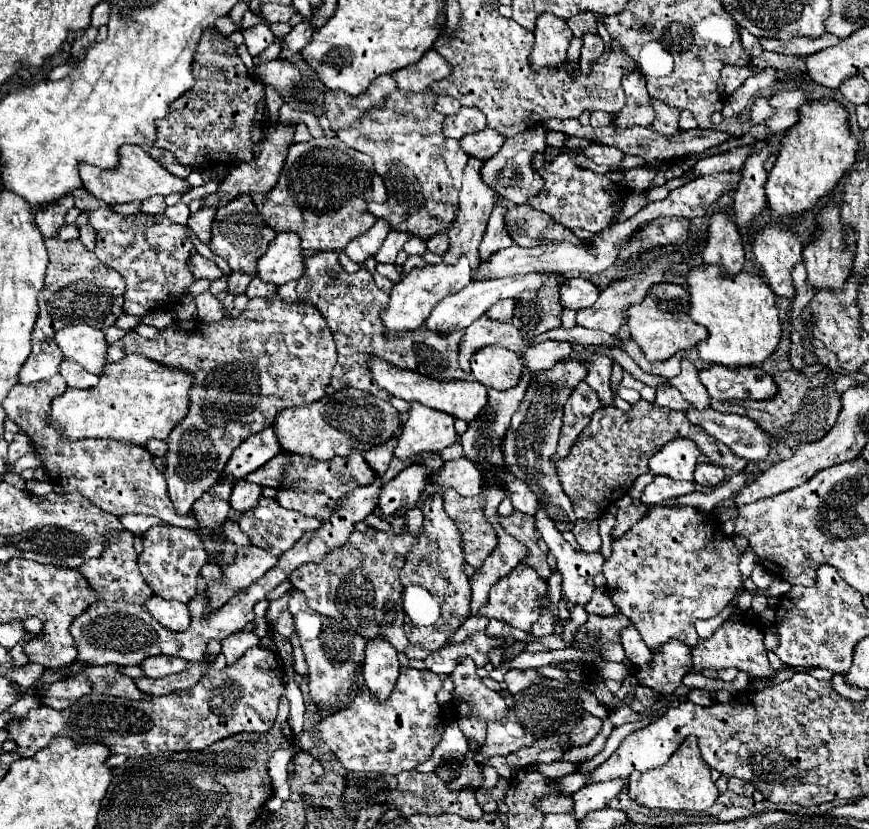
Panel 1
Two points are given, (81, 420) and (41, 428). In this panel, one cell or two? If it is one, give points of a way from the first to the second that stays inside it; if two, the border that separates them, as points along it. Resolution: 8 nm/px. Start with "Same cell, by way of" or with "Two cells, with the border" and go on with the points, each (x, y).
Two cells, with the border (69, 387), (66, 392), (52, 400), (51, 412), (49, 413), (49, 421), (68, 440), (78, 441), (88, 438), (101, 438), (145, 445)

